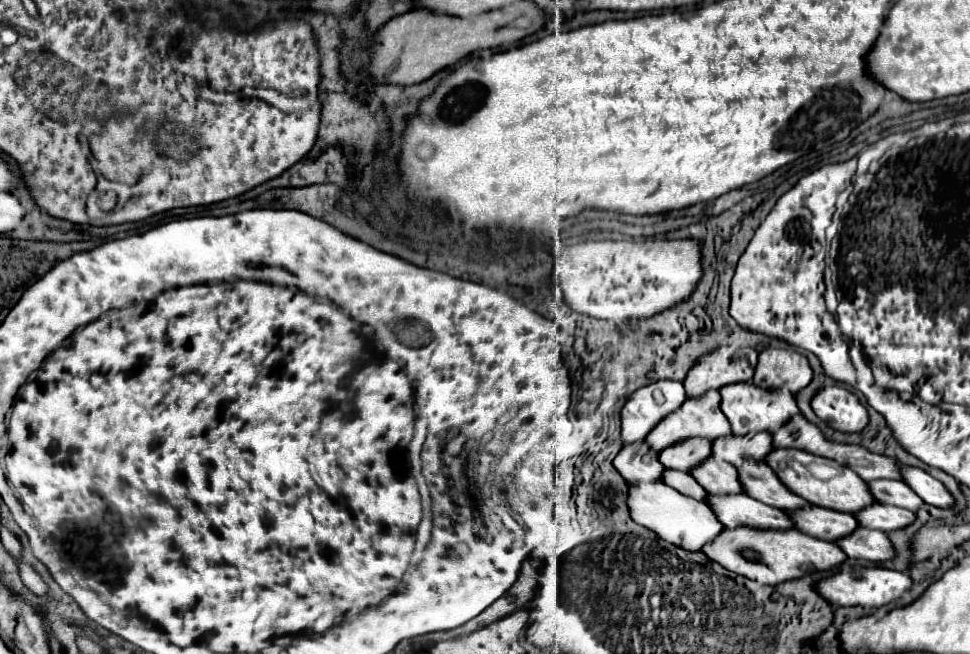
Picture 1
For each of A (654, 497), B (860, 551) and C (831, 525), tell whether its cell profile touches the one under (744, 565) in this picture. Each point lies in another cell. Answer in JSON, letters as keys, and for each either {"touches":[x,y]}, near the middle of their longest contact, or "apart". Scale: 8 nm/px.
{"A":{"touches":[713,539]},"B":{"touches":[841,549]},"C":{"touches":[814,537]}}

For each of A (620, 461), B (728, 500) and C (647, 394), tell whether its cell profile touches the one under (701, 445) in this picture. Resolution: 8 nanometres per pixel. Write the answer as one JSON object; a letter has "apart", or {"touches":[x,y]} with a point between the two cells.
{"A":{"touches":[661,461]},"B":"apart","C":"apart"}

